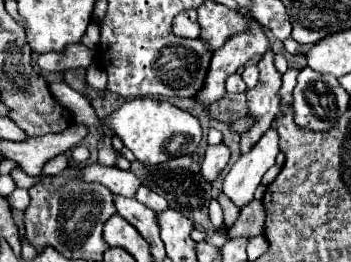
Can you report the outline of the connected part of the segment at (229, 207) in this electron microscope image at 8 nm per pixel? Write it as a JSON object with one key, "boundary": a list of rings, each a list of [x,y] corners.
{"boundary":[[[223,193],[217,197],[217,201],[219,201],[219,205],[223,207],[223,217],[225,217],[225,225],[227,225],[227,229],[233,227],[233,223],[237,221],[241,209],[237,209],[237,207],[233,205],[233,201],[229,201],[229,197],[225,197]]]}

